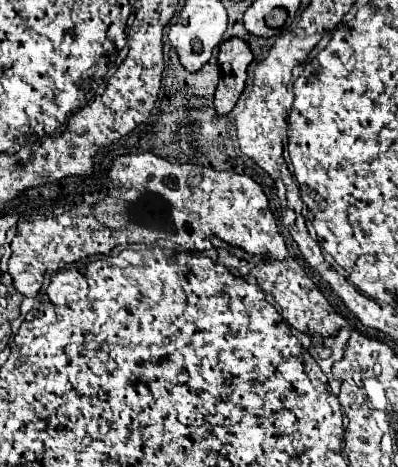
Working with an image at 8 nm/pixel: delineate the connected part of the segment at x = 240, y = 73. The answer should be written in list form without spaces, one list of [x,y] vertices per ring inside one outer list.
[[[229,39],[219,47],[221,79],[215,91],[215,115],[227,115],[235,107],[245,87],[247,67],[251,61],[253,53],[241,39]]]

